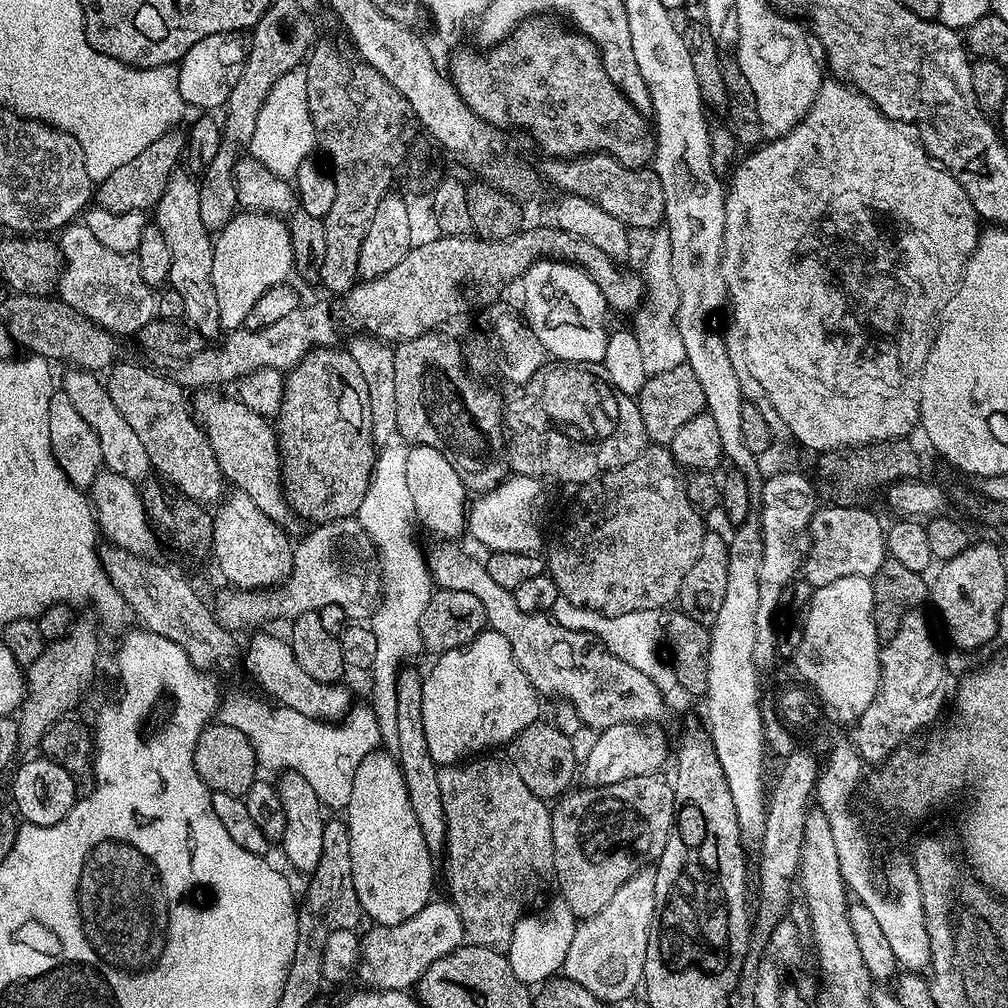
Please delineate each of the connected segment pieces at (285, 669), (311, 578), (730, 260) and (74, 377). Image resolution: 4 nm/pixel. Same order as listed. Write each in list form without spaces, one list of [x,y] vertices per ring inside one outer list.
[[[268,630],[255,633],[257,636],[249,642],[248,648],[246,644],[246,651],[242,656],[243,667],[248,667],[249,674],[260,683],[261,690],[265,692],[261,693],[277,705],[298,710],[298,714],[306,714],[325,722],[339,721],[353,703],[352,696],[343,688],[343,683],[323,684],[310,678],[310,674],[306,674],[302,666],[298,666],[298,658],[294,658],[291,643],[285,637],[283,640],[280,636],[271,636],[264,631]]]
[[[355,517],[334,519],[328,523],[315,525],[312,532],[308,533],[293,547],[291,574],[280,585],[269,589],[231,590],[225,588],[214,603],[216,619],[229,631],[238,632],[240,628],[258,628],[274,620],[293,620],[303,613],[320,611],[322,606],[338,605],[350,620],[364,622],[371,619],[380,604],[383,595],[382,578],[380,574],[368,566],[374,560],[372,539],[366,534],[360,521]]]
[[[836,78],[821,83],[812,100],[812,108],[799,124],[785,136],[769,139],[747,155],[744,161],[741,159],[735,165],[736,169],[731,169],[732,181],[728,180],[726,184],[725,232],[720,262],[732,316],[736,319],[734,328],[746,342],[746,370],[759,377],[766,404],[778,412],[789,428],[791,439],[804,448],[813,448],[813,453],[907,437],[907,432],[917,427],[920,418],[920,371],[932,348],[940,313],[956,293],[982,231],[981,221],[966,190],[962,190],[960,183],[928,155],[905,125],[882,114],[851,84]]]
[[[76,366],[65,374],[62,391],[68,396],[74,411],[82,414],[90,430],[94,430],[98,446],[102,448],[103,467],[114,474],[122,474],[130,481],[143,481],[149,475],[147,472],[150,472],[146,446],[142,446],[138,434],[134,434],[134,429],[126,423],[126,418],[118,414],[118,409],[111,402],[110,394],[105,388],[105,381],[97,373]]]

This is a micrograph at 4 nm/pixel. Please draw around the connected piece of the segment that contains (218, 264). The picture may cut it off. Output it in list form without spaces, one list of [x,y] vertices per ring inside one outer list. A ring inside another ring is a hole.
[[[237,211],[226,227],[221,228],[212,245],[214,266],[214,298],[218,298],[220,327],[224,330],[239,328],[244,323],[254,302],[270,286],[285,283],[293,271],[292,247],[288,225],[279,215],[259,211]]]

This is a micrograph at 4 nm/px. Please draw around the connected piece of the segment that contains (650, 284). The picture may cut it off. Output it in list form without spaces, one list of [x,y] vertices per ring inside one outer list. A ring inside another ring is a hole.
[[[665,224],[655,227],[649,235],[650,242],[639,274],[644,282],[644,302],[633,313],[632,331],[641,350],[642,366],[649,375],[666,373],[685,363],[685,352],[680,332],[676,326],[676,312],[679,308],[678,286],[672,273],[672,247],[670,232]]]

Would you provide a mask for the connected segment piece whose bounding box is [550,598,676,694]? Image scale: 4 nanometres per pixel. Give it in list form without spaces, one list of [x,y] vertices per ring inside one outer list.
[[[563,598],[554,602],[550,613],[552,619],[557,620],[562,626],[570,630],[582,630],[594,634],[609,648],[615,656],[630,662],[637,670],[642,670],[658,686],[661,692],[671,693],[671,688],[676,684],[676,675],[672,673],[671,663],[660,657],[662,652],[662,620],[657,613],[650,610],[638,610],[630,614],[618,614],[617,616],[603,616],[593,608],[579,608],[574,602]]]

